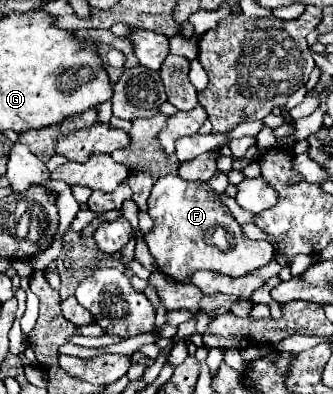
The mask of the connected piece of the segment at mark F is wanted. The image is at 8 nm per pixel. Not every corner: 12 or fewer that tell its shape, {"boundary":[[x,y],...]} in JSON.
{"boundary":[[159,178],[145,234],[173,280],[273,256],[207,182]]}

